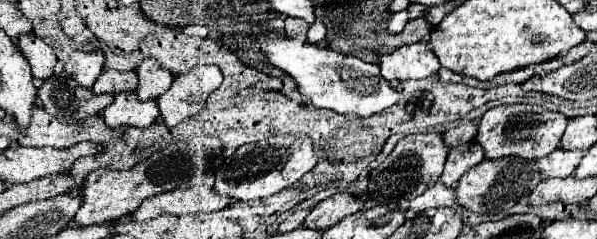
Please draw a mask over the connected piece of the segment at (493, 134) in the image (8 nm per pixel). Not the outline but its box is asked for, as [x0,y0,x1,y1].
[475,105,569,159]

